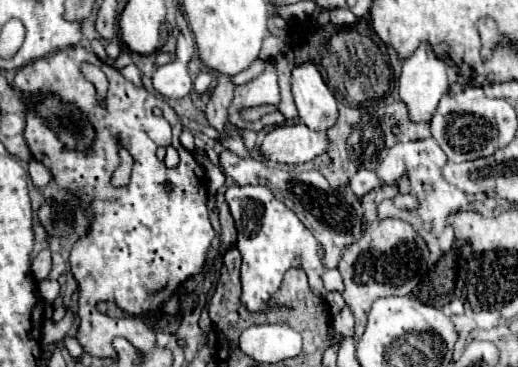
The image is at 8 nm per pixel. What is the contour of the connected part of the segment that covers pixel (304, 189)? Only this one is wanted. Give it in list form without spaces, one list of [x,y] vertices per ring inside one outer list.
[[[223,150],[219,154],[219,166],[223,168],[225,174],[229,174],[235,180],[237,186],[247,186],[247,184],[267,186],[287,208],[291,208],[299,216],[299,220],[311,230],[311,234],[323,244],[323,248],[325,248],[325,266],[329,266],[329,268],[337,268],[343,248],[357,242],[357,238],[365,230],[363,218],[343,198],[341,192],[337,192],[335,188],[329,186],[325,176],[319,174],[317,170],[295,172],[295,170],[275,168],[275,166],[267,166],[265,162],[259,162],[259,160],[239,158],[229,150]]]

